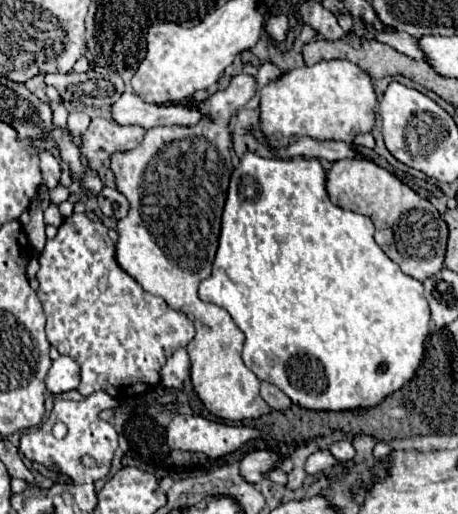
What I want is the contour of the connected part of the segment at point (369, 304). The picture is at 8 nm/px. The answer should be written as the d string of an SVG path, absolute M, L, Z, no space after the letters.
M245 153L239 159L239 165L231 173L227 199L221 217L221 235L217 257L213 261L213 273L199 285L199 297L207 303L215 303L229 311L237 327L245 333L243 345L243 363L261 379L277 385L295 405L305 409L357 409L377 405L383 397L401 389L417 371L425 339L429 335L429 305L423 297L423 285L413 277L405 275L397 263L393 263L385 251L375 243L373 223L359 213L345 211L329 201L325 187L327 173L319 159L263 159L255 153Z

